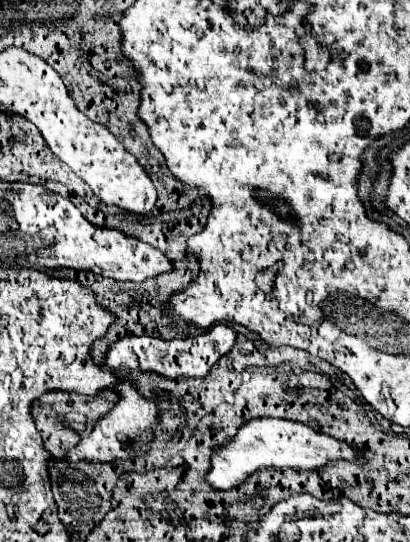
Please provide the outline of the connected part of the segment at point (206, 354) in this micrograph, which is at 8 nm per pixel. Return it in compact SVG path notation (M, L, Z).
M215 324L209 332L203 332L199 336L189 336L181 340L161 340L151 336L137 336L137 338L121 338L115 342L107 354L107 366L111 370L125 370L125 368L137 368L137 370L153 370L167 378L205 378L211 366L231 352L235 346L237 332L225 324Z

